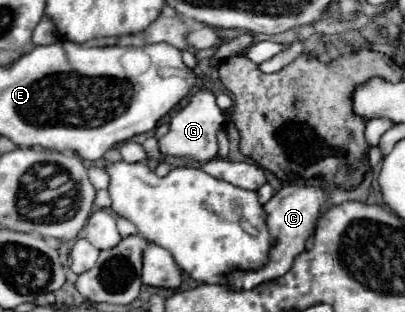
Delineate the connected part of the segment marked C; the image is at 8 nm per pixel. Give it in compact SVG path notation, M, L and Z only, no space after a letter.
M284 186L268 204L264 204L266 210L266 224L268 232L274 238L274 244L268 252L268 262L262 268L252 268L252 270L232 270L226 274L224 284L230 290L252 290L254 286L274 280L278 276L284 276L290 270L290 264L298 252L304 250L306 238L312 234L314 224L318 216L322 214L324 206L324 190L314 188L314 186Z

